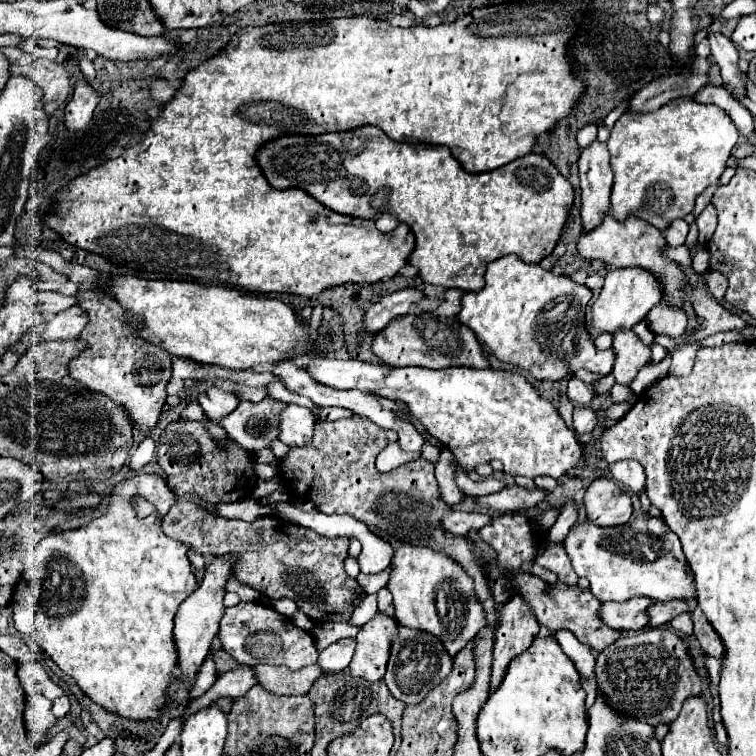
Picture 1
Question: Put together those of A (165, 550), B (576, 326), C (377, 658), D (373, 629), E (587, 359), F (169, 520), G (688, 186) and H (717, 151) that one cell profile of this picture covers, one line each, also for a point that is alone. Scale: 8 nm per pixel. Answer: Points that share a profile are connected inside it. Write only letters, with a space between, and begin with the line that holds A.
A
B E
C D
F
G H

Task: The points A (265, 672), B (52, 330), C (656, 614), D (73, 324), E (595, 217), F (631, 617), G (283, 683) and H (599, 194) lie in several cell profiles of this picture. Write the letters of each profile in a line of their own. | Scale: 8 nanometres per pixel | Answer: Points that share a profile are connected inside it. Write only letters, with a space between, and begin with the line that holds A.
A G
B D
C
E H
F

